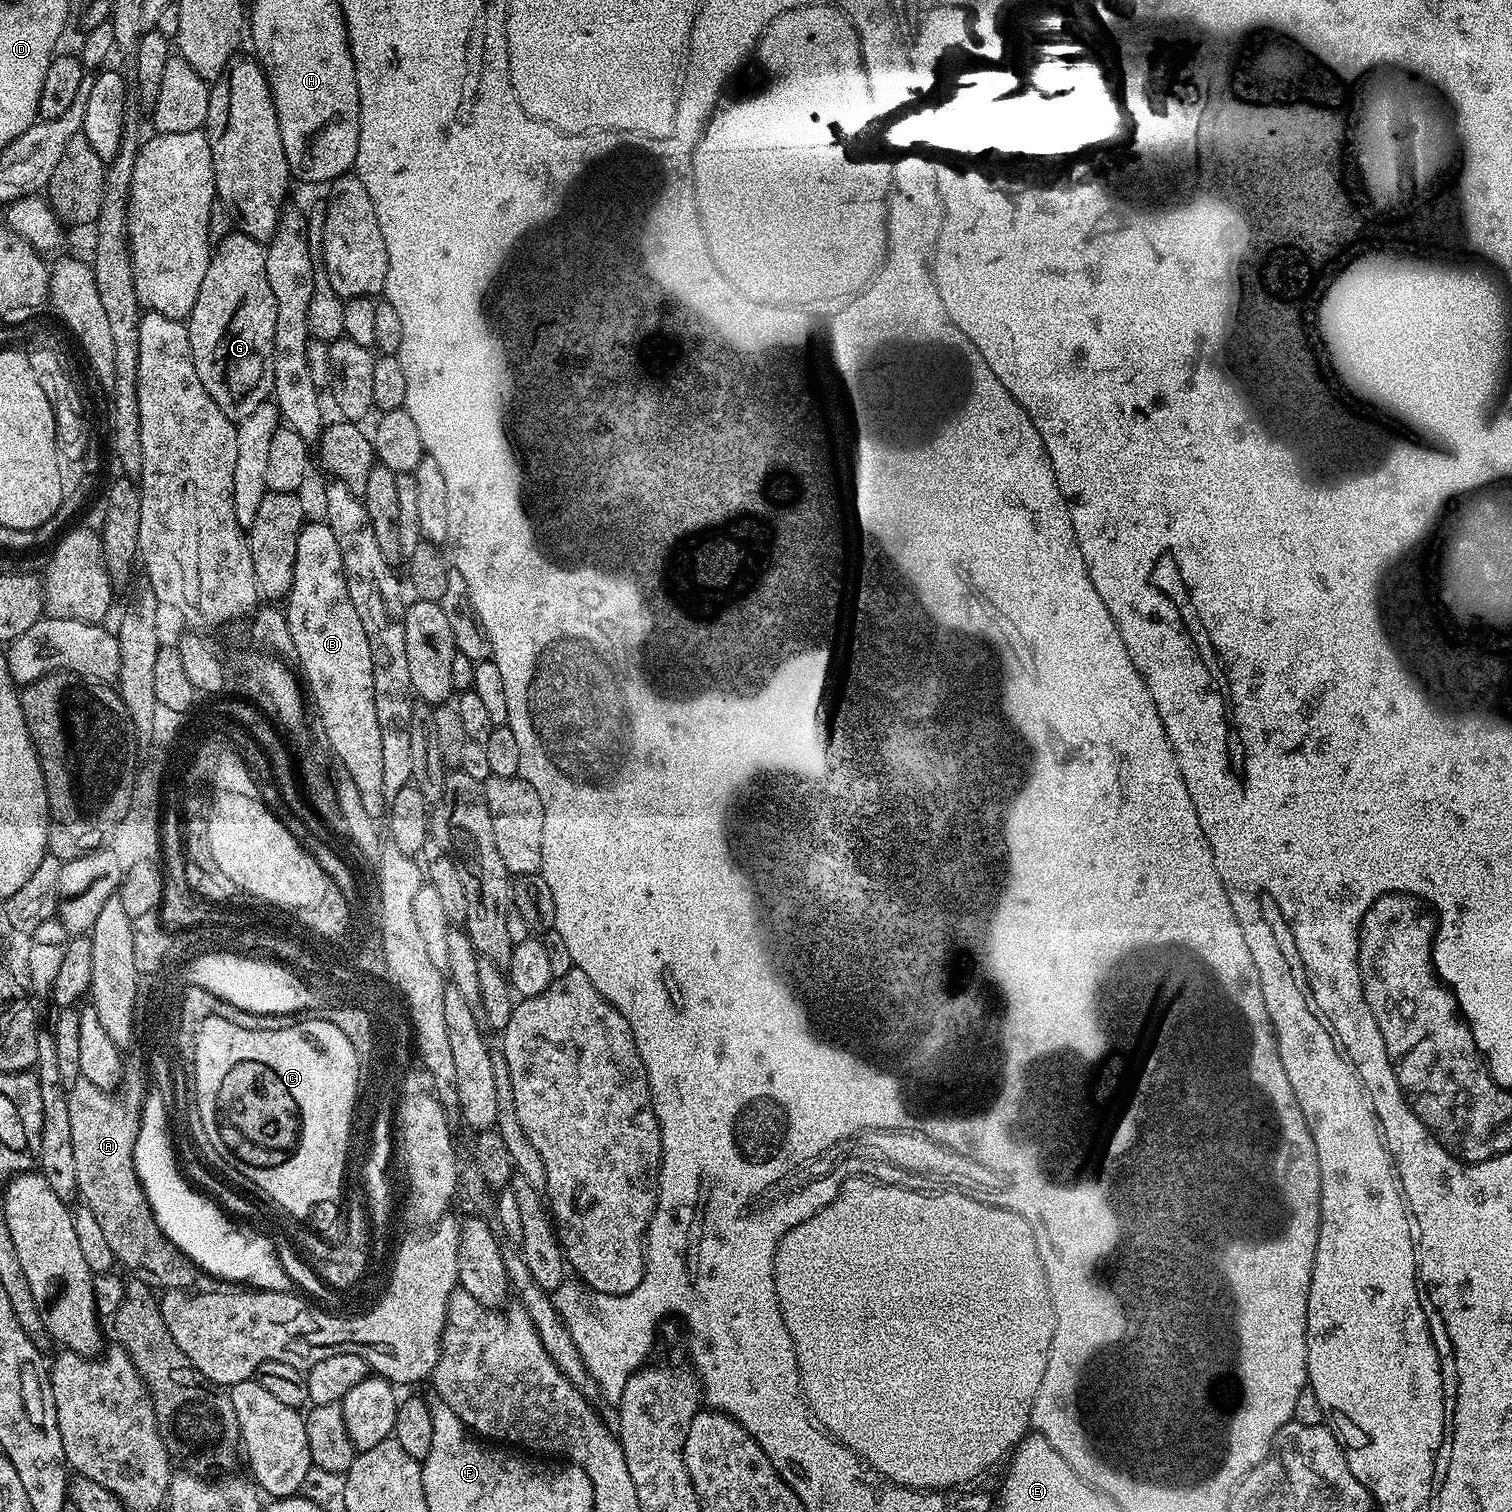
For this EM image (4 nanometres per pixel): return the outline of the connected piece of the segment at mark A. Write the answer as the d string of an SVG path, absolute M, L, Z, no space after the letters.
M132 1076L128 1092L113 1102L109 1099L110 1092L103 1092L94 1082L83 1078L67 1089L78 1178L76 1191L83 1207L94 1210L94 1218L98 1218L106 1242L114 1250L116 1264L123 1265L131 1279L146 1282L153 1290L187 1292L197 1287L198 1269L158 1226L144 1184L135 1173L134 1146L143 1110L144 1083L142 1076Z

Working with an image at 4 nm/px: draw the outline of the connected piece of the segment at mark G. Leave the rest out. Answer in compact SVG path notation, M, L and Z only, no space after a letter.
M234 230L222 242L211 249L206 278L202 278L202 290L194 302L194 310L186 321L192 365L202 378L202 386L210 398L233 422L245 420L258 406L273 395L274 386L274 322L278 322L278 310L274 302L274 290L266 278L265 245L259 240Z

